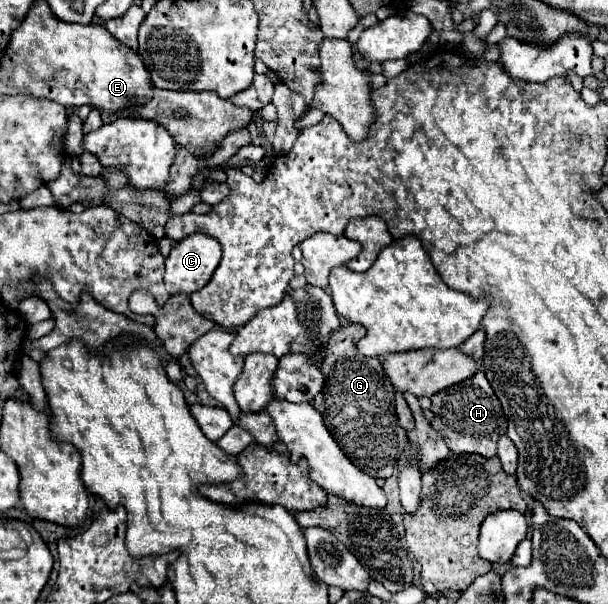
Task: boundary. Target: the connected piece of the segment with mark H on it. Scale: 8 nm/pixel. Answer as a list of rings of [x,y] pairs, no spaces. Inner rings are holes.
[[[477,372],[473,378],[431,396],[431,412],[435,414],[431,420],[433,428],[441,432],[453,454],[479,454],[493,458],[497,454],[497,440],[507,432],[507,420],[501,404],[483,372]]]

